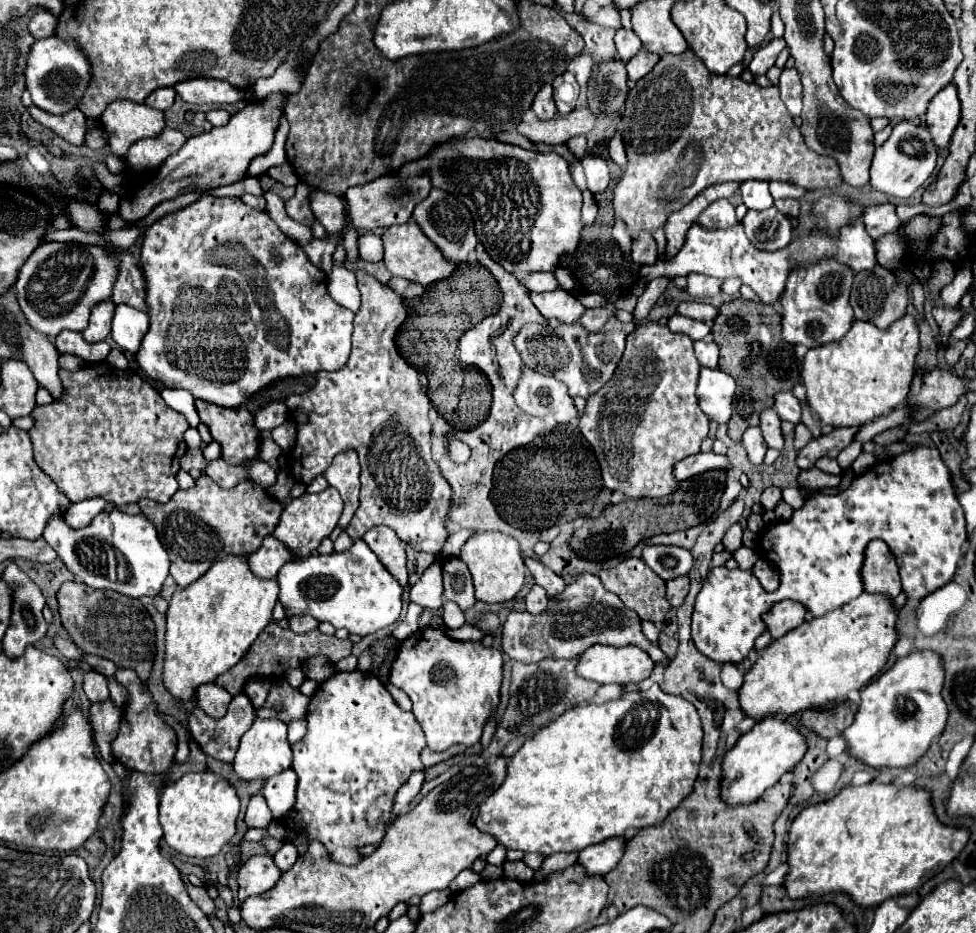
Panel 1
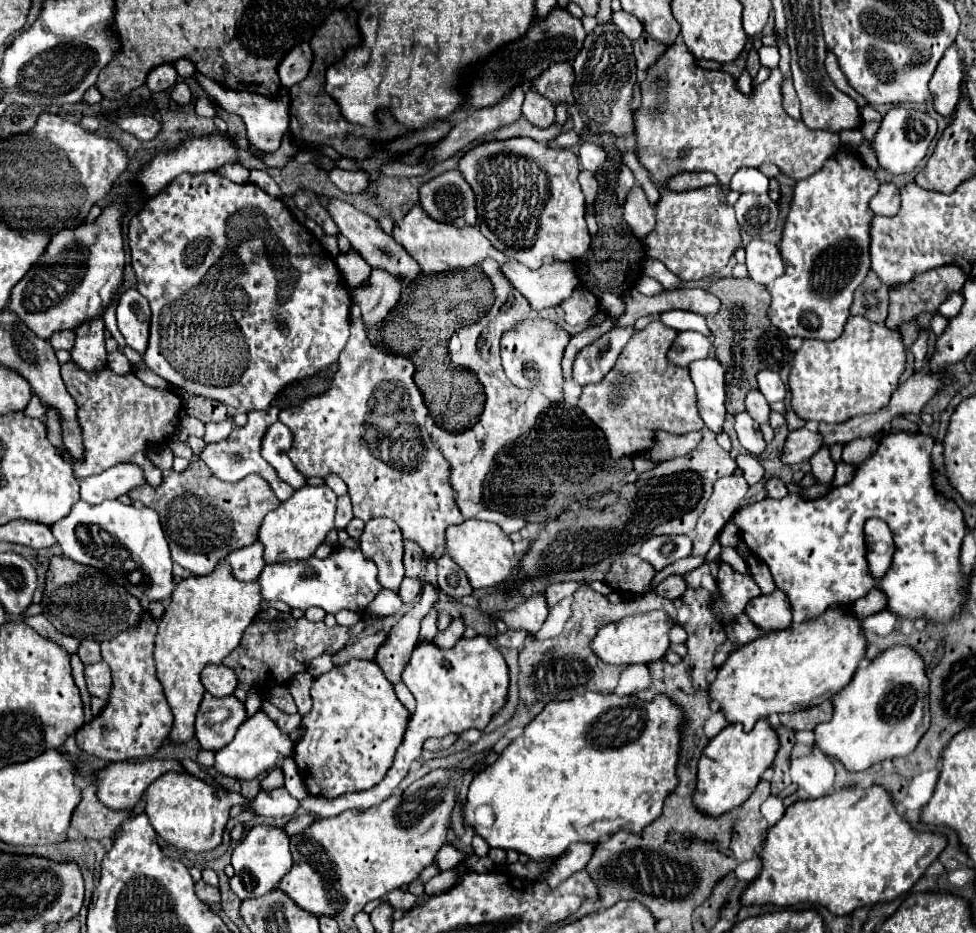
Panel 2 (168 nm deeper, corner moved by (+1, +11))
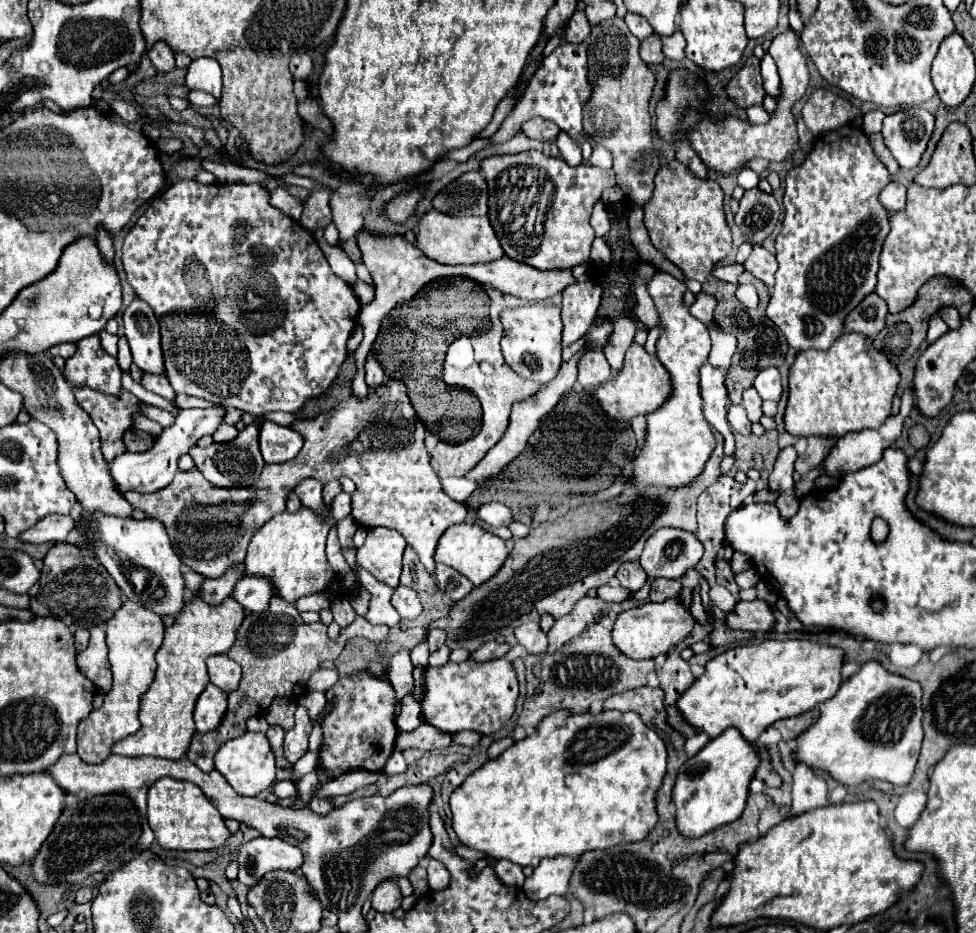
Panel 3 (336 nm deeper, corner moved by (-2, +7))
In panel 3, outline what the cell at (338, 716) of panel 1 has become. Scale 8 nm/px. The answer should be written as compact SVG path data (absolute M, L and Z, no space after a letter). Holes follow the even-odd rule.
M364 670L350 676L342 676L328 692L330 712L322 718L322 746L318 768L330 772L332 778L350 774L356 770L382 772L388 758L394 752L394 742L398 736L396 726L396 696L388 680L374 678Z

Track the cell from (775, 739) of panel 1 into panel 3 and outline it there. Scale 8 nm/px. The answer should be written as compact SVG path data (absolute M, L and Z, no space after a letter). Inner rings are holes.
M728 728L718 738L710 740L694 758L688 758L686 764L680 768L674 786L678 830L684 836L698 838L706 832L738 820L746 806L750 782L758 764L760 756L756 748L746 742L738 728Z

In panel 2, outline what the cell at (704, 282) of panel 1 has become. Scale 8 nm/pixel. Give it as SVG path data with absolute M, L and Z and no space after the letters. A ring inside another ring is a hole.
M663 184L659 186L659 192L661 196L655 204L657 224L643 240L647 254L661 260L683 282L699 280L719 272L741 246L735 210L733 206L727 206L721 188L715 184L707 188L675 192Z

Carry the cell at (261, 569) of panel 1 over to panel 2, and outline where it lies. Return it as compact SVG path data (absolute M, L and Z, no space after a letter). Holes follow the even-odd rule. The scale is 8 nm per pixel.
M259 542L241 548L237 552L231 552L231 556L227 556L227 562L231 566L233 576L239 582L253 582L259 572L263 570L265 562L263 562L263 546Z

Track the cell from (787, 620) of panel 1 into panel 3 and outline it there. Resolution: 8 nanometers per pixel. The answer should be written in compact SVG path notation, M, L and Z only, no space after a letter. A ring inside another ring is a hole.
M740 600L732 614L726 616L728 628L750 630L750 632L768 632L776 624L776 614L766 600Z

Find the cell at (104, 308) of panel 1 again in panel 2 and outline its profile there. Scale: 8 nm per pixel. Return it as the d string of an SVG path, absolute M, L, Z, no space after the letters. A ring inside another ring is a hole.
M93 318L75 330L77 338L71 350L71 360L85 372L99 372L107 368L107 350L103 332L105 332L103 318Z

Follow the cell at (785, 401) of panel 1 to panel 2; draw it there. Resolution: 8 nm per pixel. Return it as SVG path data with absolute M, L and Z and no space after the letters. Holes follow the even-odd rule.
M763 370L757 376L757 384L759 384L759 392L767 398L767 402L777 402L785 398L785 384L779 378L777 372L773 370Z

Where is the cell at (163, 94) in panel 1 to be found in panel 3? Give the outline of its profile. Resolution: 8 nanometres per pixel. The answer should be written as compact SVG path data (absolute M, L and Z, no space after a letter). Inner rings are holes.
M154 44L152 52L148 56L150 56L150 60L152 60L158 74L168 74L176 68L174 54L170 52L170 48L166 48L166 44Z

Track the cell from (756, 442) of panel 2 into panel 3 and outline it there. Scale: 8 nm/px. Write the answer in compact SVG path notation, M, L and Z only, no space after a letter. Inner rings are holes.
M730 406L728 408L728 422L732 426L732 430L744 434L744 436L750 436L752 430L750 430L750 420L746 416L746 410L742 406Z

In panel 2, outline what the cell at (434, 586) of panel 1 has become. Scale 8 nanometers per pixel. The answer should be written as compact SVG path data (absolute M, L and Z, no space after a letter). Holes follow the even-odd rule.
M405 578L401 582L401 588L399 588L397 594L403 600L403 604L409 604L409 602L413 602L421 594L421 582L417 578Z

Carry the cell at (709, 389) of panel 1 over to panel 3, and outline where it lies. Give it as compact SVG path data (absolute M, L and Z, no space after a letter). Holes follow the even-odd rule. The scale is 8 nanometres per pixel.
M708 362L702 364L702 368L700 368L700 396L702 396L704 418L724 438L724 454L734 454L734 434L732 434L730 424L726 420L730 400L728 400L726 386L724 386L724 374L726 372L710 366Z

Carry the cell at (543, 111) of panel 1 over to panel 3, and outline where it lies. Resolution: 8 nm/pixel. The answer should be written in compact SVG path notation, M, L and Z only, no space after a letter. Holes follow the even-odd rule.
M532 118L528 122L522 124L522 132L534 140L540 140L540 142L546 142L546 140L552 140L558 136L560 128L550 122L550 120L544 120L544 118Z

